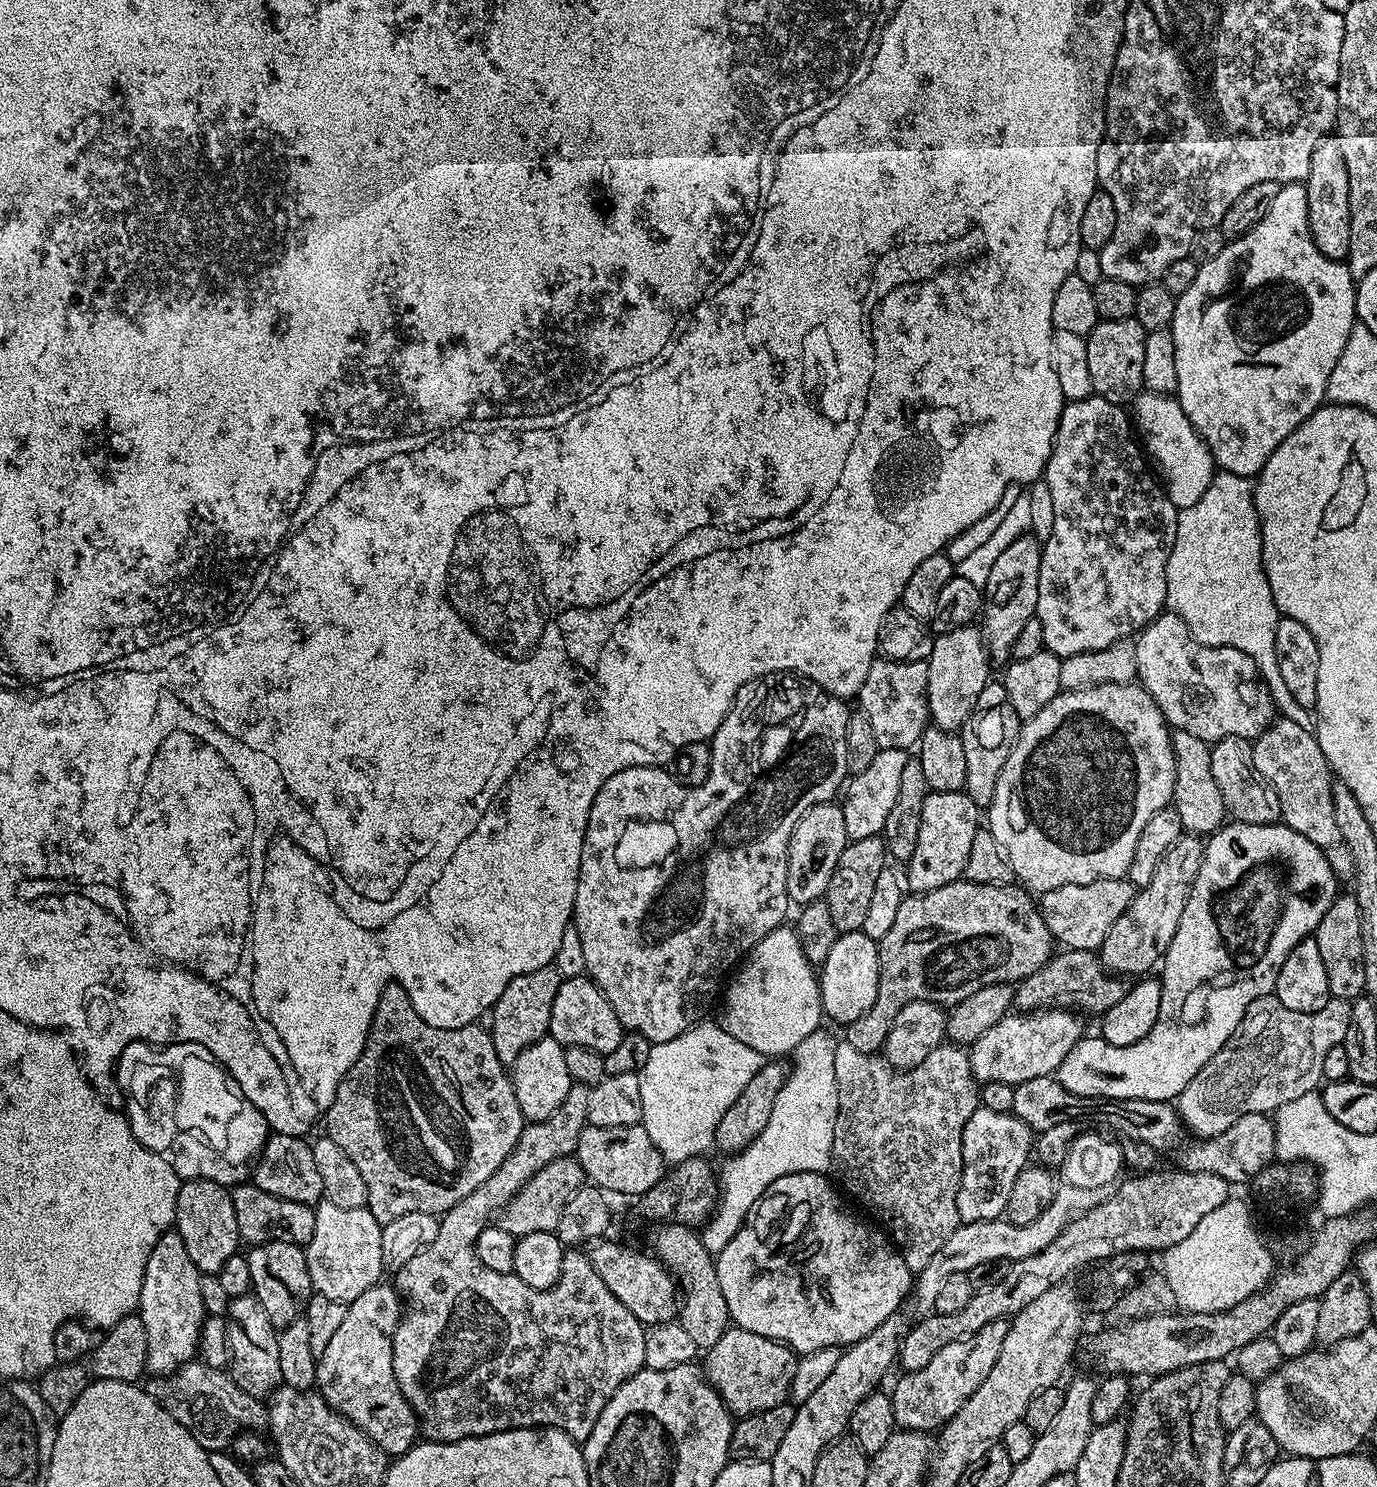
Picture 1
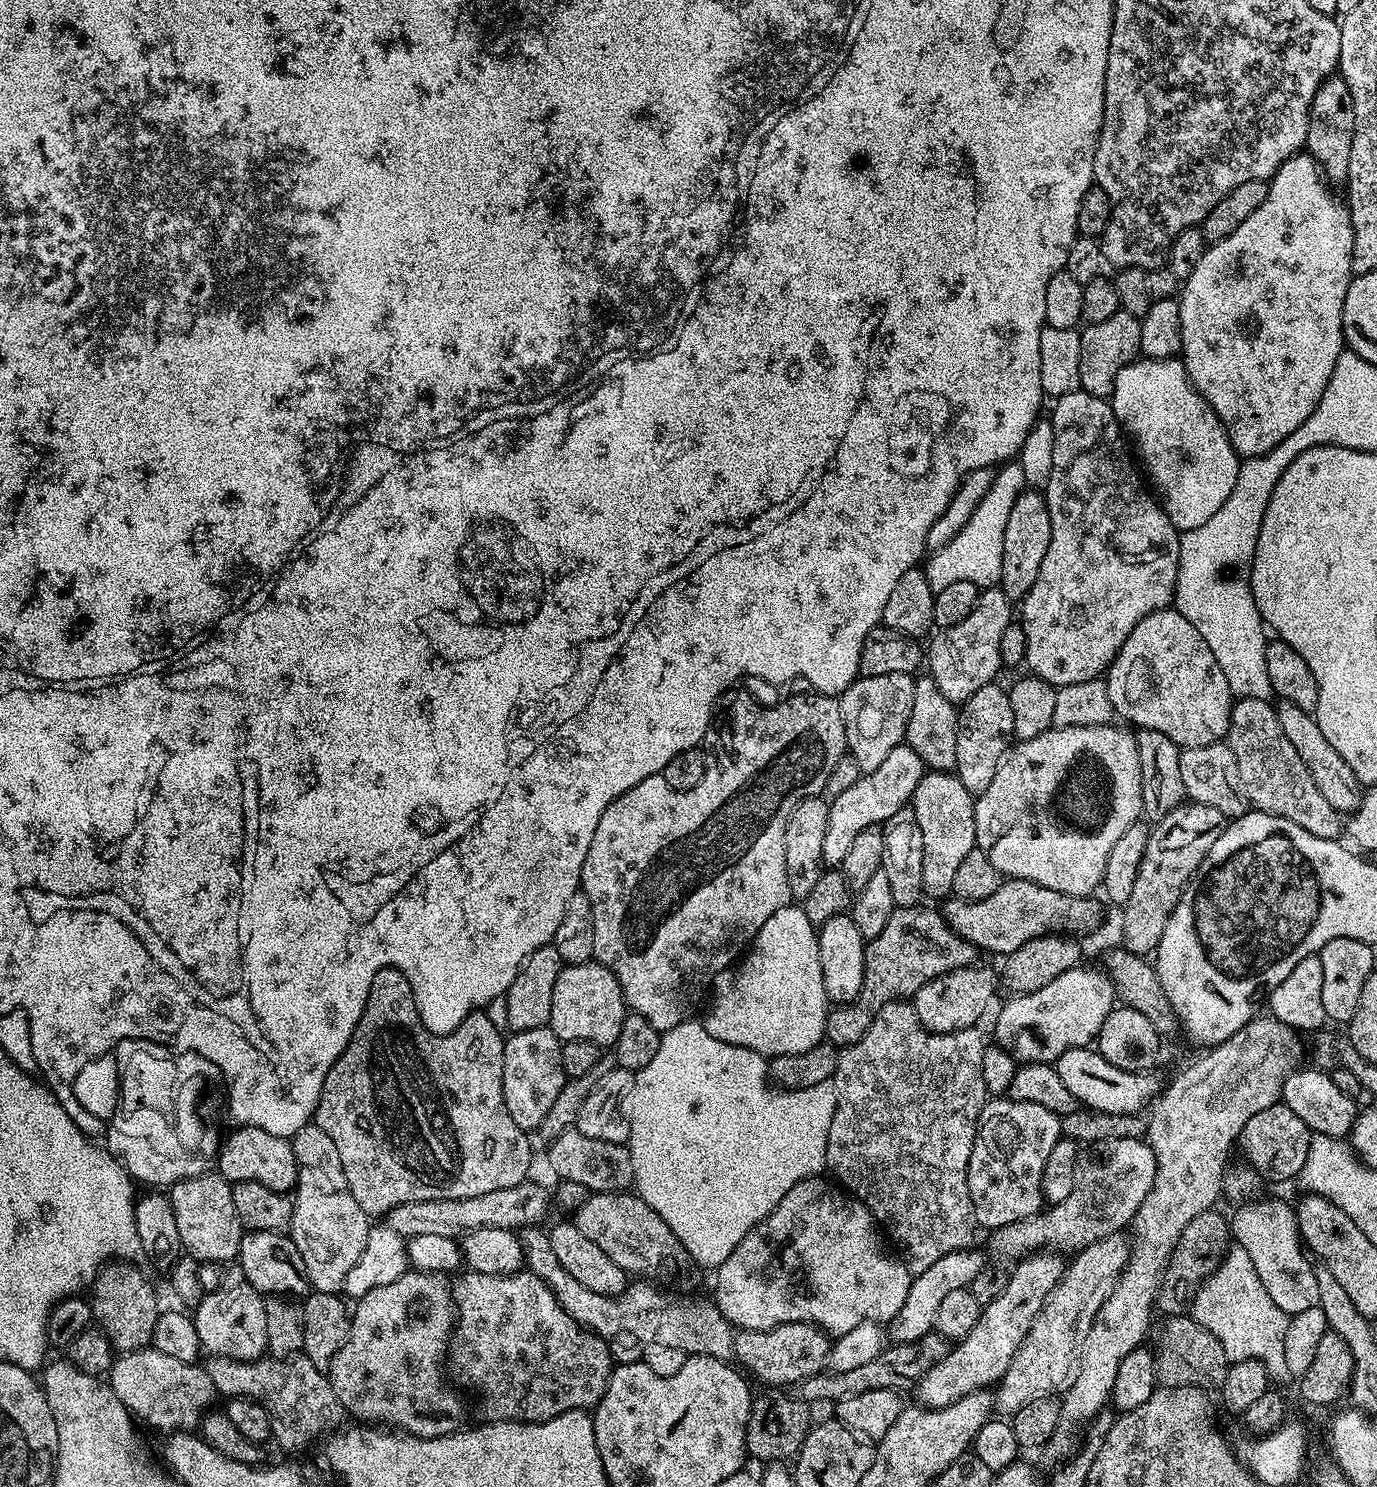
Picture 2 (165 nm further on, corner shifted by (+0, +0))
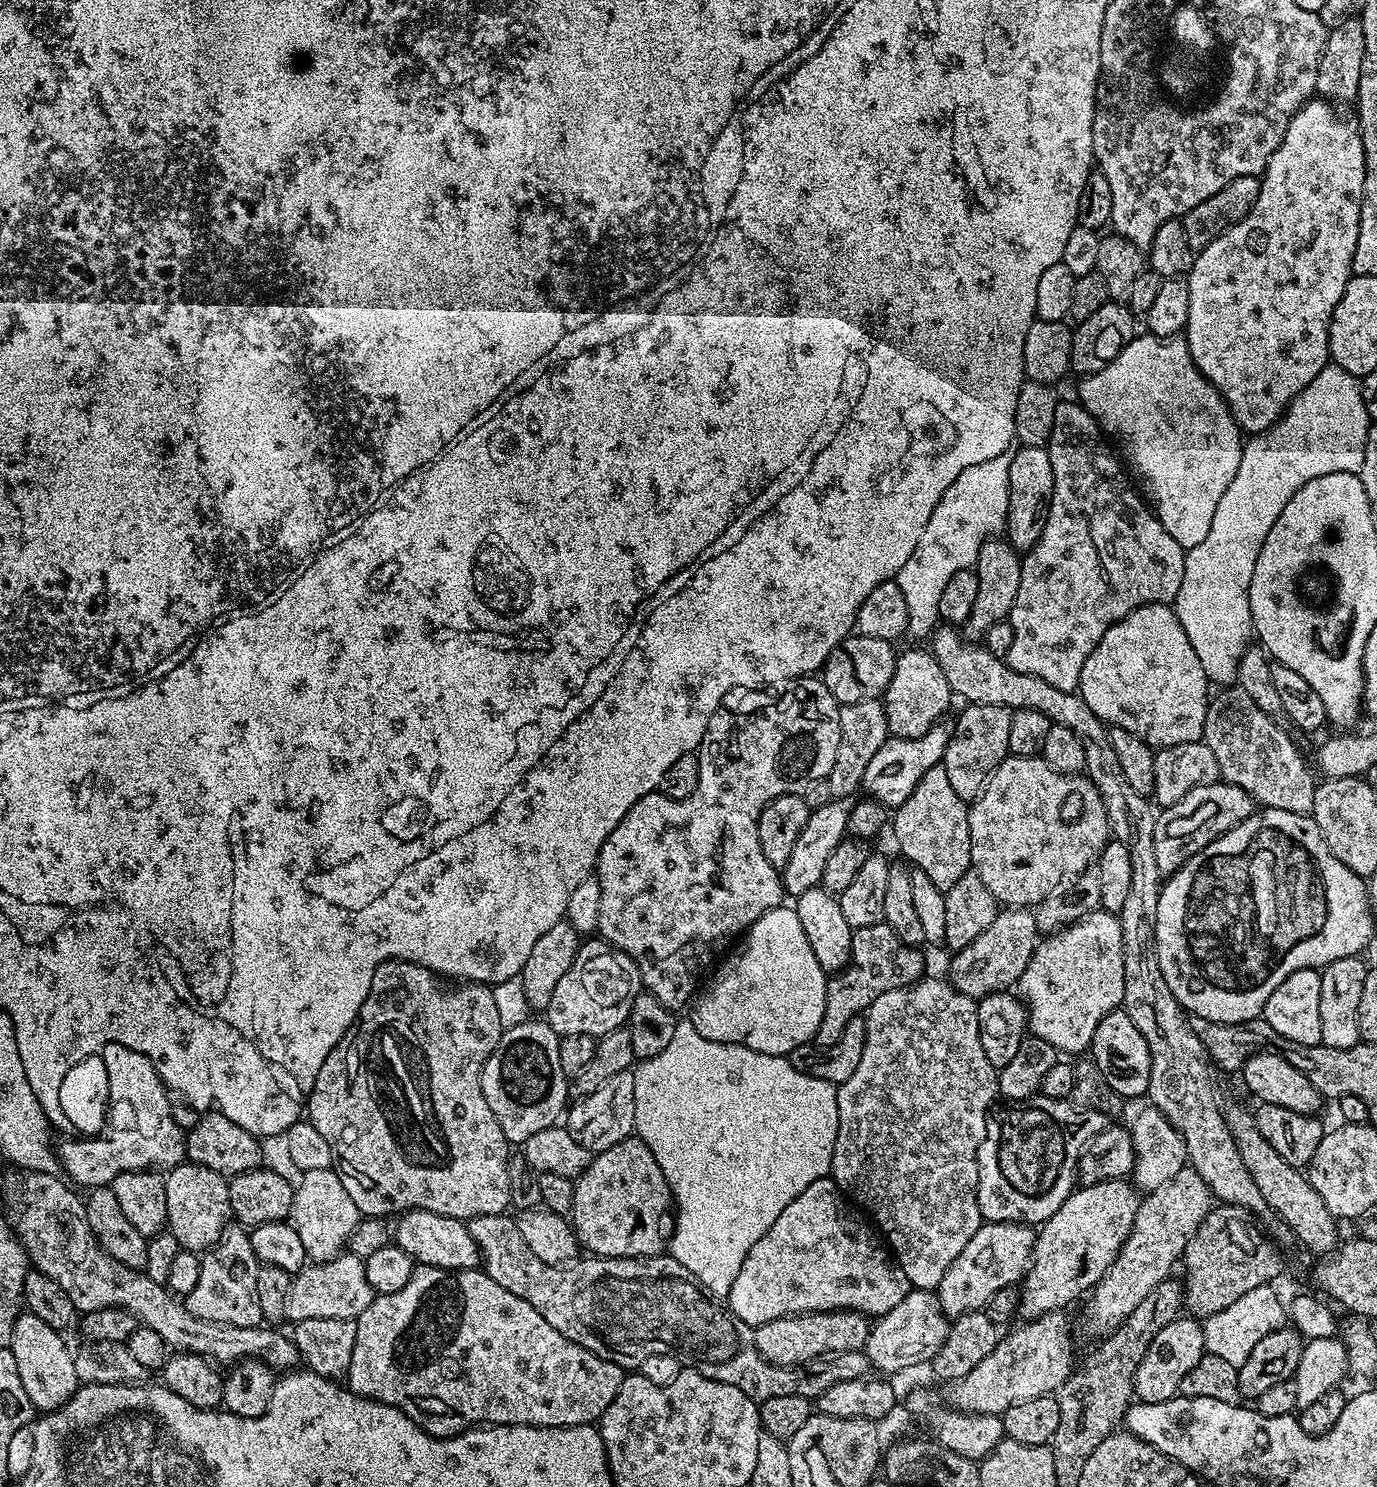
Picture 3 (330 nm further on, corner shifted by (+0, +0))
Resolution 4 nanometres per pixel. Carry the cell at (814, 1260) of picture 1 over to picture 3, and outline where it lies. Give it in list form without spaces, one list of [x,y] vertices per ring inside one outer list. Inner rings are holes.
[[[835,1180],[810,1182],[774,1218],[774,1226],[750,1246],[750,1254],[746,1254],[746,1262],[742,1262],[726,1298],[732,1315],[755,1326],[801,1312],[847,1310],[879,1318],[894,1310],[910,1291],[906,1274],[902,1274],[873,1225],[867,1219],[859,1220],[847,1203]]]

